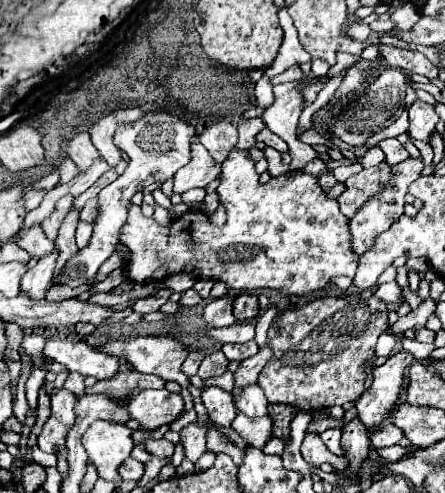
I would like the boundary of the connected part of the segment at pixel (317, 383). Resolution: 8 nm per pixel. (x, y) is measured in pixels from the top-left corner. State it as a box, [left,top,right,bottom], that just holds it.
[258,294,388,412]

